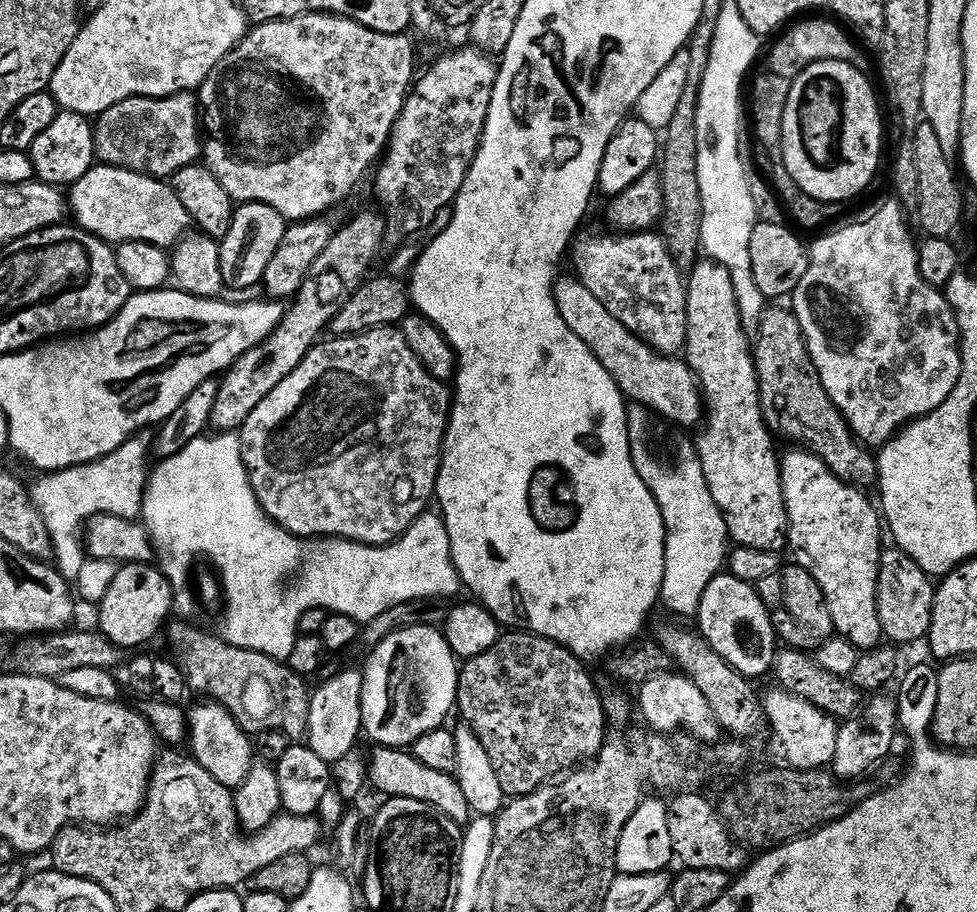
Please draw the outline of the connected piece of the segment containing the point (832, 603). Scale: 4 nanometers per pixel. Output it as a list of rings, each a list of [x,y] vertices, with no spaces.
[[[791,450],[780,456],[780,477],[782,478],[782,494],[786,502],[788,515],[788,546],[792,552],[795,567],[806,570],[818,582],[822,594],[826,598],[826,606],[830,606],[830,618],[837,636],[843,636],[854,647],[861,650],[879,648],[884,631],[878,618],[878,598],[876,583],[880,573],[880,528],[882,532],[882,516],[877,505],[867,500],[865,493],[838,479],[812,453],[803,450]]]

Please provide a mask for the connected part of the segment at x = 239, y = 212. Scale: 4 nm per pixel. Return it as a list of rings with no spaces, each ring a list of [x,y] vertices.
[[[240,204],[234,214],[234,222],[230,222],[230,234],[219,241],[225,289],[246,290],[260,284],[266,274],[266,266],[270,266],[270,258],[274,258],[274,250],[282,246],[287,229],[284,216],[272,206]]]

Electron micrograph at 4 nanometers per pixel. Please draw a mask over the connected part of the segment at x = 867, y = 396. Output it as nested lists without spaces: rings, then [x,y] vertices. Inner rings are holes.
[[[890,198],[869,220],[860,220],[857,224],[845,223],[840,226],[845,226],[845,228],[837,227],[832,230],[837,230],[837,232],[829,231],[827,234],[817,235],[815,237],[817,240],[811,241],[808,250],[806,275],[803,276],[802,282],[798,282],[798,286],[790,297],[791,311],[795,312],[798,318],[798,326],[804,335],[817,378],[822,382],[826,394],[834,402],[836,409],[844,415],[844,420],[848,423],[848,428],[853,436],[872,450],[883,448],[889,440],[893,440],[896,433],[905,424],[910,424],[919,416],[925,416],[938,410],[938,406],[942,406],[942,402],[946,402],[946,398],[950,398],[954,386],[960,381],[960,332],[956,327],[956,316],[953,315],[952,307],[948,304],[947,295],[941,289],[931,288],[922,278],[922,274],[918,274],[918,258],[916,257],[918,244],[917,241],[912,241],[912,236],[908,233],[908,224],[904,221],[903,213],[905,211],[901,205],[895,199]]]

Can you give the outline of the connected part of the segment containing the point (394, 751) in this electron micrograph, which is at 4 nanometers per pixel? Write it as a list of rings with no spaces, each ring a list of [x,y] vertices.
[[[376,746],[371,749],[372,757],[367,757],[368,782],[377,788],[384,798],[414,798],[414,802],[426,802],[430,807],[437,808],[446,818],[464,826],[469,823],[470,809],[466,802],[466,794],[462,794],[462,786],[455,775],[442,770],[430,770],[430,766],[422,766],[411,751],[398,748]]]

